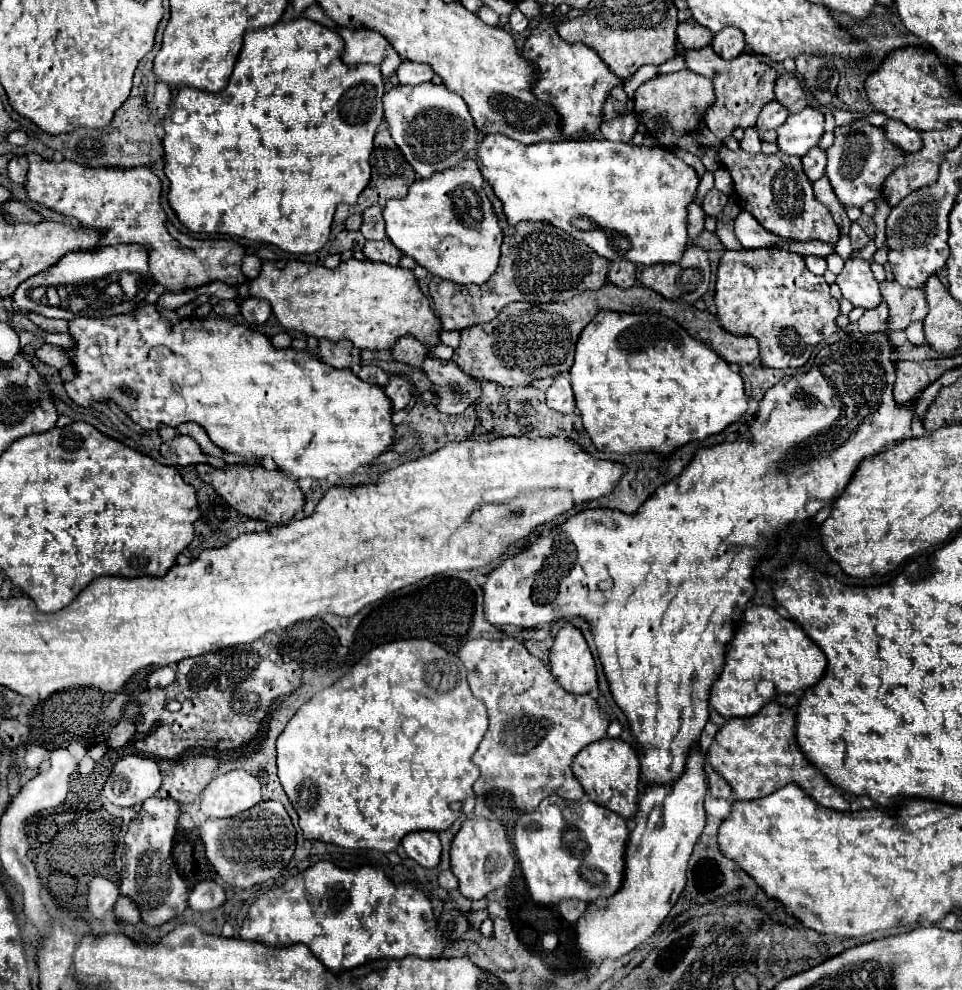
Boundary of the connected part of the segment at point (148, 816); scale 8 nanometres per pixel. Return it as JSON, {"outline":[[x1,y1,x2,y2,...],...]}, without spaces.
{"outline":[[149,798,143,802,139,814,129,822,125,836,125,854,123,854,123,878,121,894,129,896,141,910,141,918,147,924,163,924,187,908,187,884,179,876,175,862,171,858,173,838,177,832,177,822,181,816,181,804,175,800]]}

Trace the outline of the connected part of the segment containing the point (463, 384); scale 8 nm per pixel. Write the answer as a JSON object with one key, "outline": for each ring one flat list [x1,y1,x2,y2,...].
{"outline":[[427,358,423,362,423,370,433,382,433,390,437,392,435,406,445,414,461,414,471,402,477,400,479,388,473,386,473,378,463,374,455,362,439,362]]}

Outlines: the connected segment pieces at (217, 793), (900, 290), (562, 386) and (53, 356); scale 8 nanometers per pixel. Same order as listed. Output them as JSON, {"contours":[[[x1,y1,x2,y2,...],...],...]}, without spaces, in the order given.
{"contours":[[[245,770,213,778,201,796,201,812,209,818,229,818,261,802,261,784]],[[895,280,881,282,881,296,889,306,887,330,903,330,913,320,923,320,927,316,925,288,905,288]],[[559,374,555,378,555,382,547,388,547,404,549,408,569,414,575,410,575,402,573,402,573,390,569,384,569,376,567,374]],[[43,344,39,350,37,350,37,356,53,366,53,368,63,368,67,364,71,364,71,358,69,358,69,352,65,348,59,348,59,346,53,346,53,344]]]}

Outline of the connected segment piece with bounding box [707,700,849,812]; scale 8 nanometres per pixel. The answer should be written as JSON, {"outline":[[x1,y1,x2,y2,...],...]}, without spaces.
{"outline":[[771,700,769,704,765,704,761,708,761,712,753,714,753,716,747,716,747,718,729,718,721,730,717,732,711,748,709,748,709,754,707,754,707,760,709,764,713,766,715,772,719,772,727,782,729,786,733,788,733,794,737,800,755,800,759,796,767,796,787,784,797,784,807,796,811,796,817,804,825,806,825,808,831,808,831,810,841,810,841,812,847,812,849,810,849,802,843,798,843,792,833,786,811,762,807,762,807,758,801,754,797,742,795,742,795,712,777,704,775,700]]}

